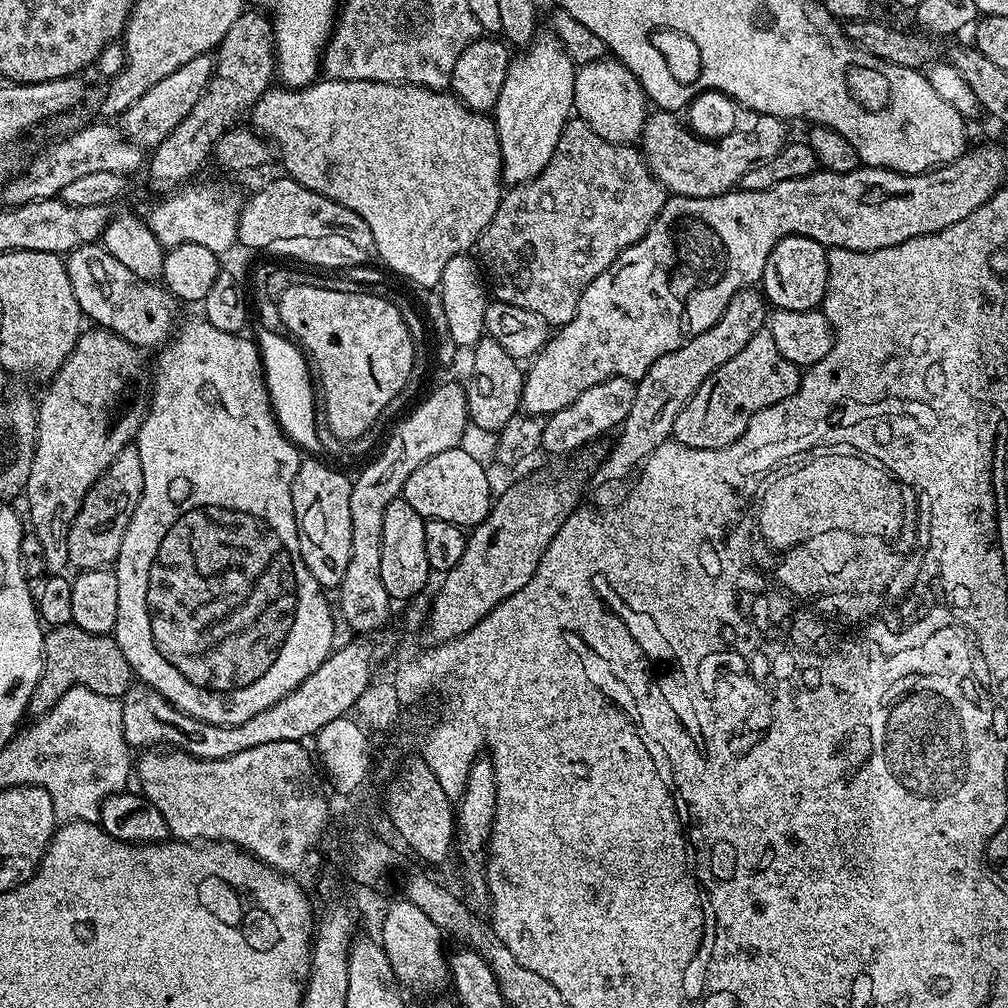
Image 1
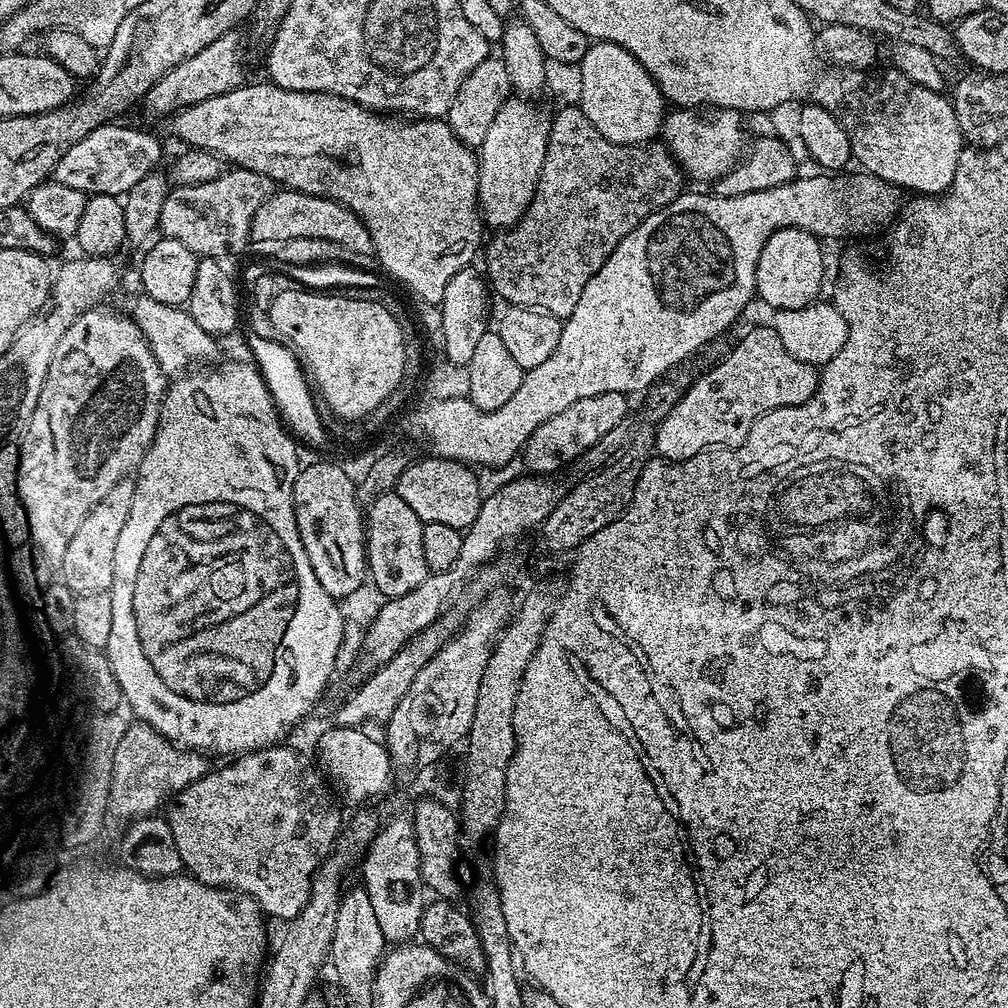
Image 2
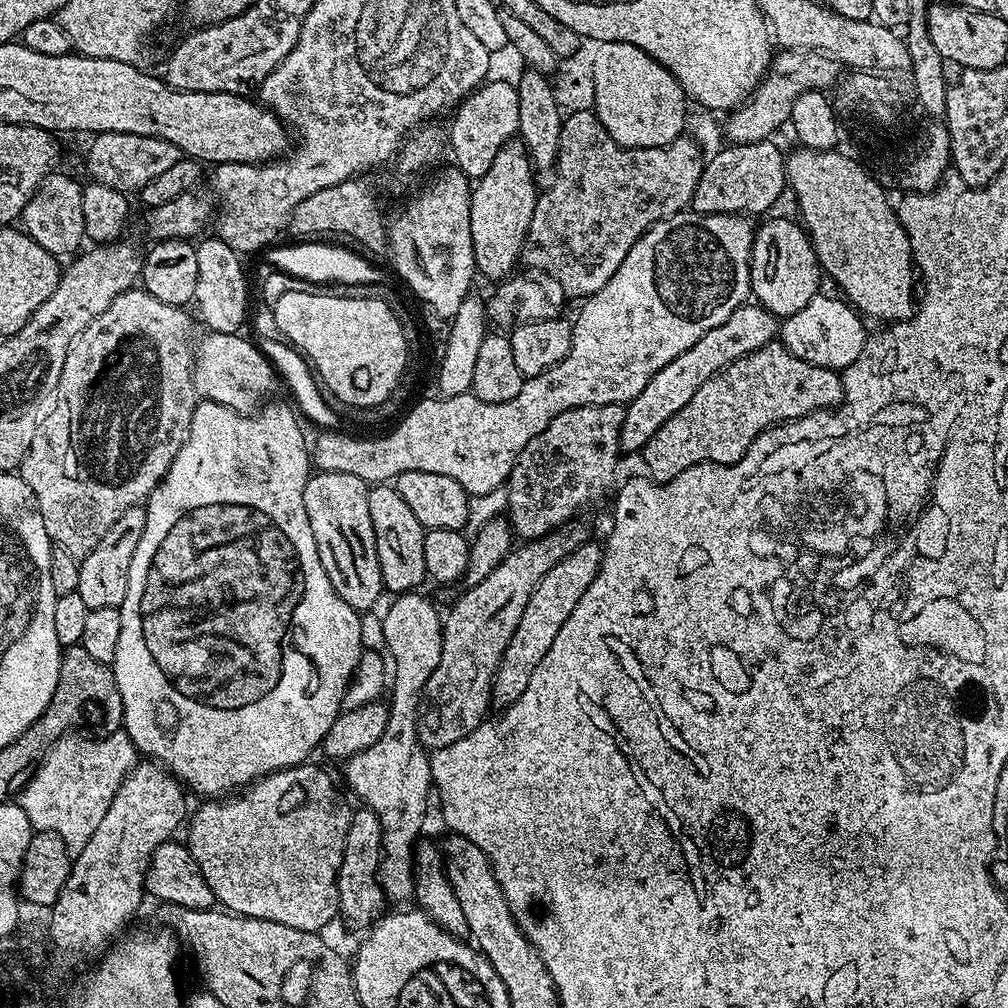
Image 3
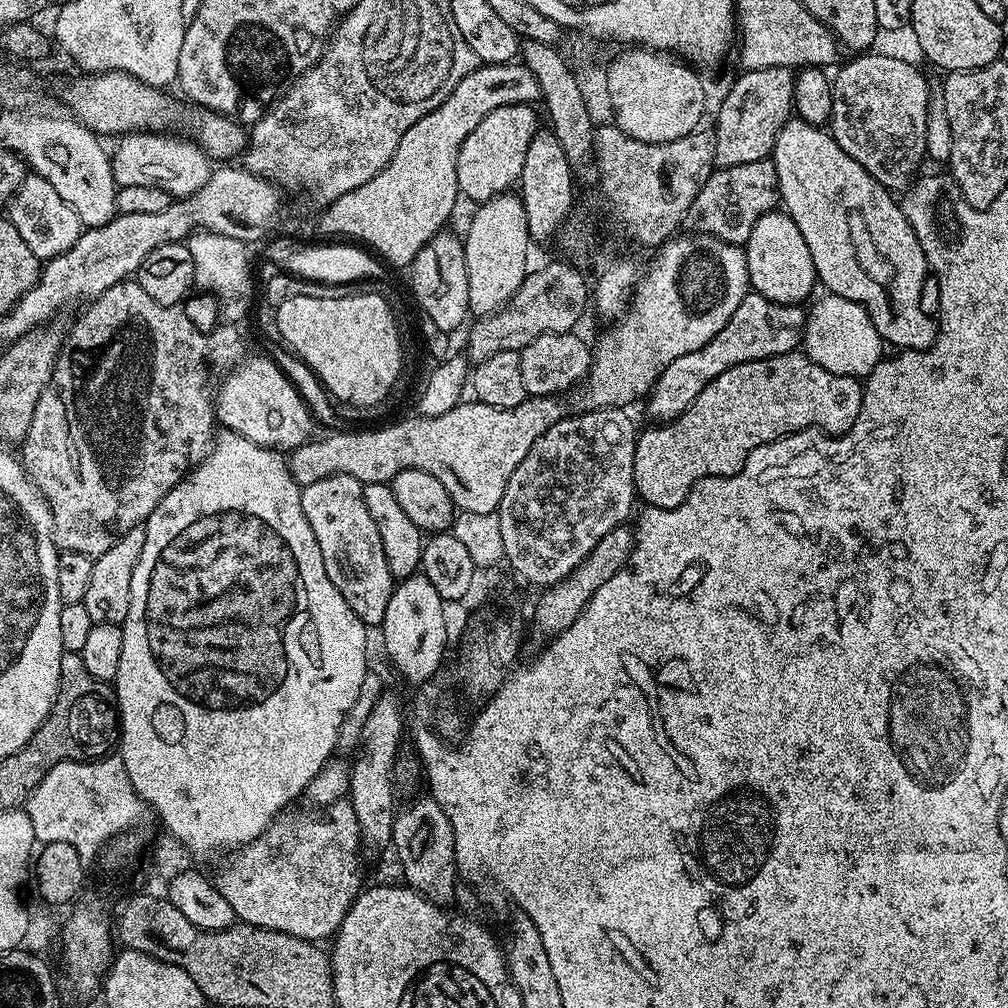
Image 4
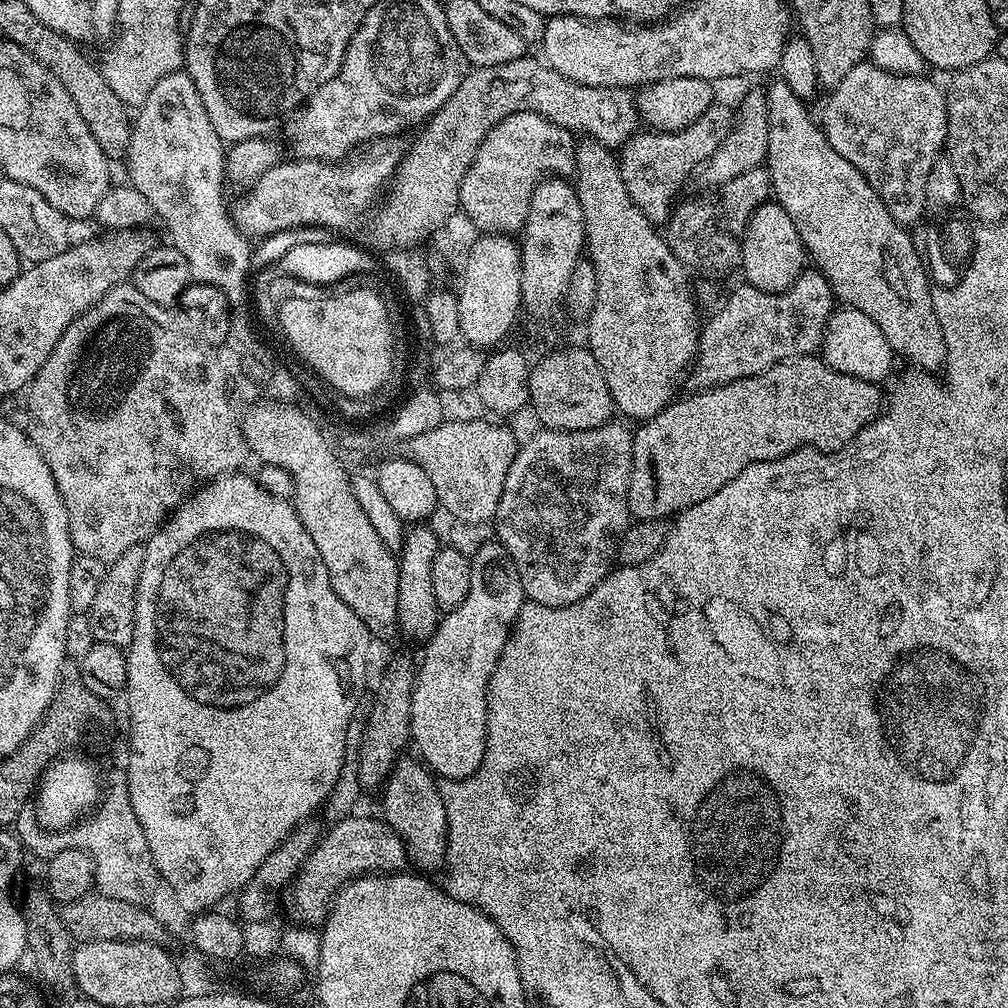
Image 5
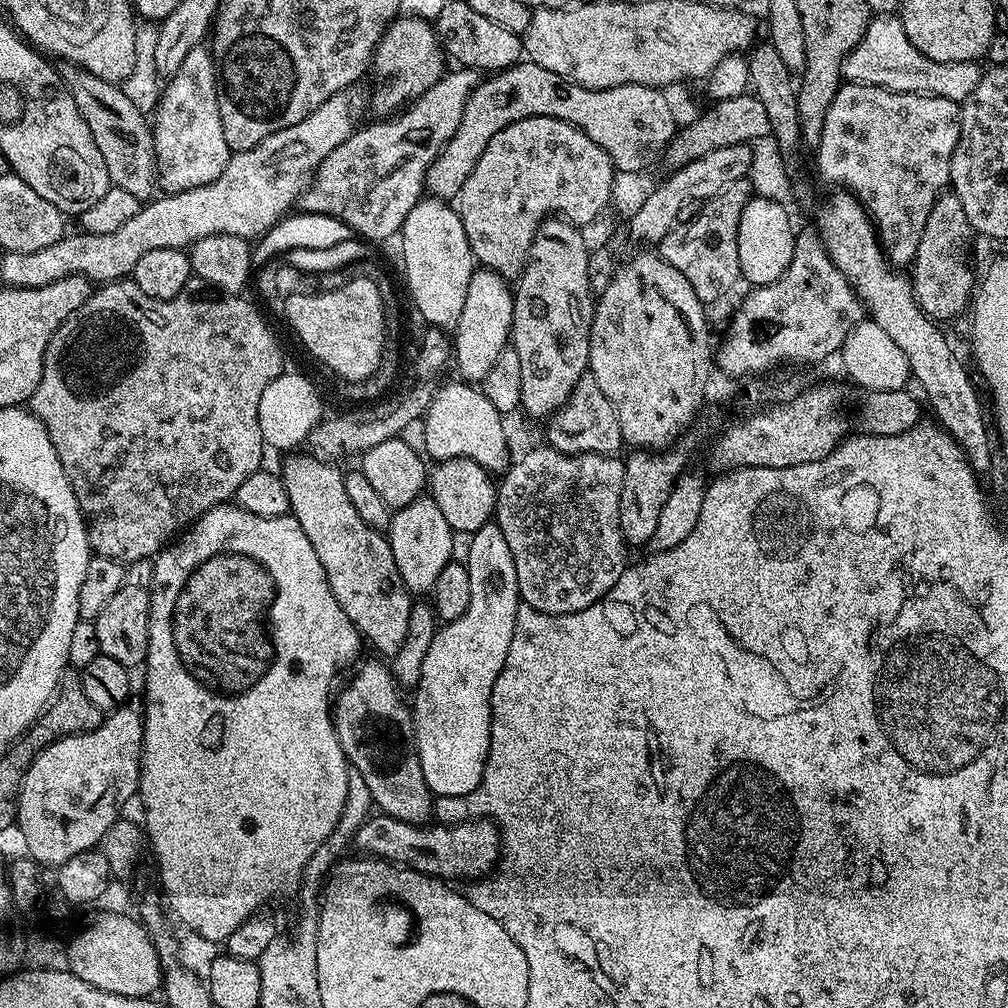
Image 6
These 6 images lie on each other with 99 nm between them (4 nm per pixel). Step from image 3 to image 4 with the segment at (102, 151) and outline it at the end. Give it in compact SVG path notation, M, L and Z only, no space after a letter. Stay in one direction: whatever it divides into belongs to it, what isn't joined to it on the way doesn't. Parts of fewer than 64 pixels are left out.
M129 132L115 141L116 149L111 149L112 173L119 187L150 186L159 188L172 198L192 196L212 177L213 161L205 154L199 144L180 134L161 134L158 132Z

